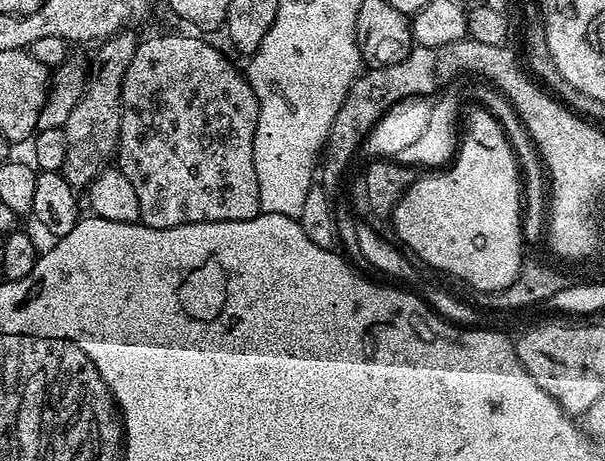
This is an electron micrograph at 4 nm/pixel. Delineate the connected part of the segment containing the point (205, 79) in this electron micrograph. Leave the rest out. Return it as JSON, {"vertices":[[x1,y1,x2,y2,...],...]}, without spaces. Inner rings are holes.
{"vertices":[[166,33,163,37,150,37,147,41,144,39,138,41,135,49,135,55,132,56,132,63,128,66,127,74,124,75,123,81,123,99,122,99,122,126,119,131,118,149,116,154,116,167,124,175,124,179,128,179,128,183,132,183,132,187,136,187,136,203,140,203,140,211,138,212,138,221,148,227,156,227,157,229,167,229,168,227,180,227,188,223,208,223,209,221,243,221,244,219,252,219,257,217,260,210,260,187,256,183,256,163,254,162,254,136,256,135,256,123,258,122,258,100,252,91,252,87,246,82,245,76,233,65,232,62,222,57,222,53,214,45,209,45,206,41,201,41,198,37,185,37,182,33]]}

